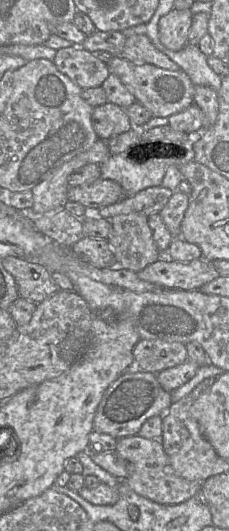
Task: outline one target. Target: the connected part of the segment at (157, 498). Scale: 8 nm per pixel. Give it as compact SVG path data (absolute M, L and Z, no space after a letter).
M140 435L124 437L118 439L115 452L128 463L129 475L125 480L120 481L124 482L130 490L138 495L162 505L179 504L192 497L200 496L201 485L203 482L190 481L172 473L168 456L166 455L159 439L146 439Z

